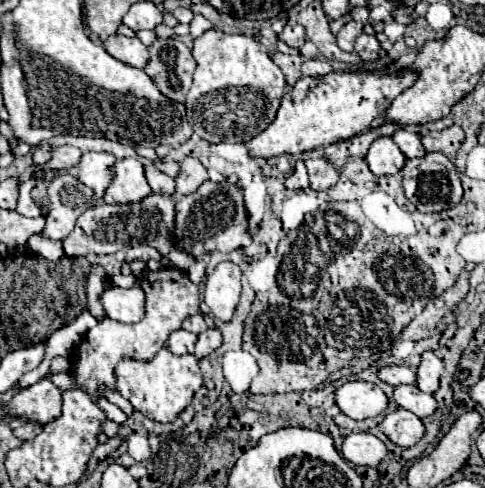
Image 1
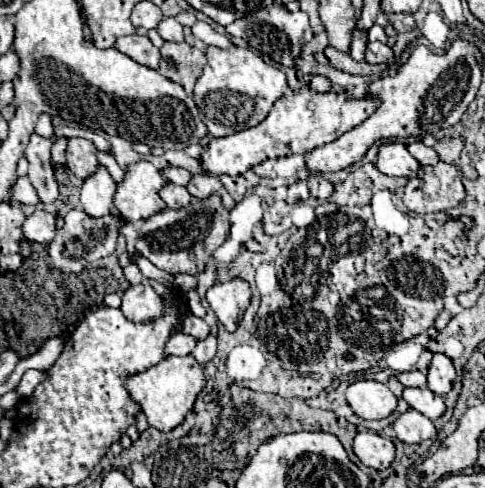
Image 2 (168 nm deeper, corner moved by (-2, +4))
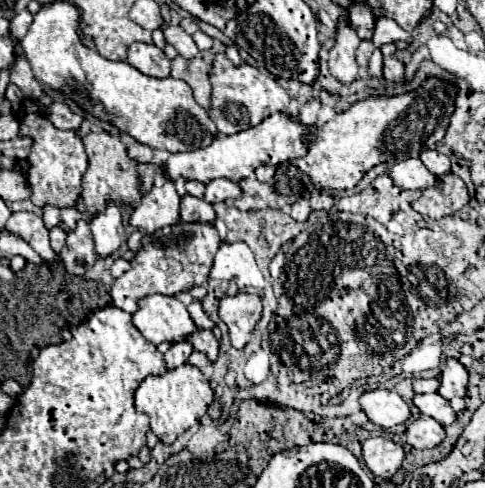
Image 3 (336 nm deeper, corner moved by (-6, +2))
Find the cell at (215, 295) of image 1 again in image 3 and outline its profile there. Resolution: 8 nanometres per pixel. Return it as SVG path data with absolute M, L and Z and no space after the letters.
M238 294L234 298L220 300L220 318L230 330L234 348L244 348L250 342L250 334L262 318L262 302L256 294Z

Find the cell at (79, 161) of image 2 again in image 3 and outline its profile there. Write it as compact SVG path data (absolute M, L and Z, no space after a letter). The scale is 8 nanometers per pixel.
M106 130L90 132L88 136L84 136L84 146L88 152L88 170L84 174L84 184L82 184L86 216L96 216L98 212L102 212L106 208L108 202L128 204L128 206L136 208L142 198L138 192L138 170L136 170L138 162L134 162L128 156L126 144L122 144L120 136L106 132Z

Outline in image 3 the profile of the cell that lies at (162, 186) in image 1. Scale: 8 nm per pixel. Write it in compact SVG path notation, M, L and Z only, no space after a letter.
M186 194L180 204L180 218L182 222L202 222L202 224L214 224L216 214L210 202L202 198L194 198Z

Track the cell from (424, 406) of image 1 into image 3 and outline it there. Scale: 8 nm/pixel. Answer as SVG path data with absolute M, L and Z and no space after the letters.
M416 394L414 404L420 408L422 414L434 418L442 426L448 426L456 420L456 412L452 410L450 402L440 394Z

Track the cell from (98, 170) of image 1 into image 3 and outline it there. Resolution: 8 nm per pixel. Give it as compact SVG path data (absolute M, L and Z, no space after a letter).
M108 204L104 212L96 214L88 222L92 228L94 250L96 250L98 258L112 256L120 248L120 244L126 240L122 216L120 216L120 210L116 204Z

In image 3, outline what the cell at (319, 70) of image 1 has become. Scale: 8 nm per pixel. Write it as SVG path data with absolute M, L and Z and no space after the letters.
M310 100L308 104L304 104L304 106L300 108L300 112L298 112L298 122L300 122L302 126L306 124L306 128L314 126L314 124L316 124L318 110L320 110L320 100Z

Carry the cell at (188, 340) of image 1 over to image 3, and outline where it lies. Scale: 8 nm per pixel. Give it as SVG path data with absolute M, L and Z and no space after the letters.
M182 342L182 344L172 344L170 350L164 354L164 362L166 362L166 368L172 370L172 368L178 368L182 366L188 356L192 354L192 344L190 342Z

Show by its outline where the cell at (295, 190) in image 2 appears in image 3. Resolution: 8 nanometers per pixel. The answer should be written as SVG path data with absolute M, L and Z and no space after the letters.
M306 198L296 200L296 202L292 204L292 208L290 208L290 216L292 216L294 220L298 220L298 222L306 222L310 214L312 214L312 208L308 206L308 200L306 200Z

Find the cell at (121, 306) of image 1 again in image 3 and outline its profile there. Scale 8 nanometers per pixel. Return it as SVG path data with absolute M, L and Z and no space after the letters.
M164 294L142 298L138 312L132 314L132 320L142 336L152 344L182 342L198 330L186 306L178 298Z

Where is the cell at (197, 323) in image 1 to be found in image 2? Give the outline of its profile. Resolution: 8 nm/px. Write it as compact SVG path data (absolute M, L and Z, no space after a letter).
M188 314L186 320L184 320L184 324L182 324L182 332L194 336L196 340L202 340L202 338L208 336L210 326L208 326L202 318L198 318L198 316L194 316L194 314Z

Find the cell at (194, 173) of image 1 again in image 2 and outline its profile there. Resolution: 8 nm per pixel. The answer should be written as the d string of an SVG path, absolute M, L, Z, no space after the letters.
M192 174L190 182L188 182L188 192L196 198L206 198L210 194L216 194L220 188L222 188L222 182L218 180L218 176L212 176L212 174Z

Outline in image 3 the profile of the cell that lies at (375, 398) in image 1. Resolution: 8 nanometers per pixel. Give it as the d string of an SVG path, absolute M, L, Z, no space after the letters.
M396 390L364 392L360 404L366 416L382 428L404 424L410 418L410 408Z

